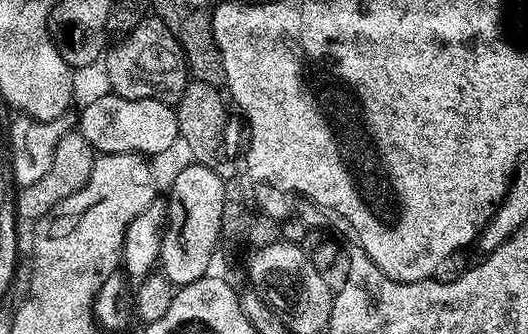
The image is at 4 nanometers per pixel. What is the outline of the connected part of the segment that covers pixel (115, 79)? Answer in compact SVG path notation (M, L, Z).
M156 17L145 18L118 47L110 46L103 64L109 70L109 83L112 94L128 99L180 99L187 84L191 82L185 54L181 52L179 41Z

